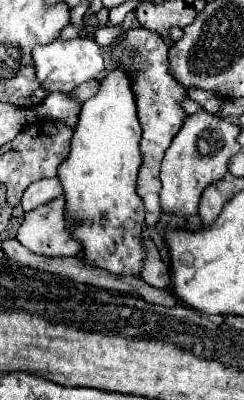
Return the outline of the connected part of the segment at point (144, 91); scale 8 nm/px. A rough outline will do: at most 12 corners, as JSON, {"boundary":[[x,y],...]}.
{"boundary":[[129,29],[111,47],[133,79],[143,127],[137,193],[145,221],[161,215],[159,167],[187,113],[167,73],[169,45]]}

